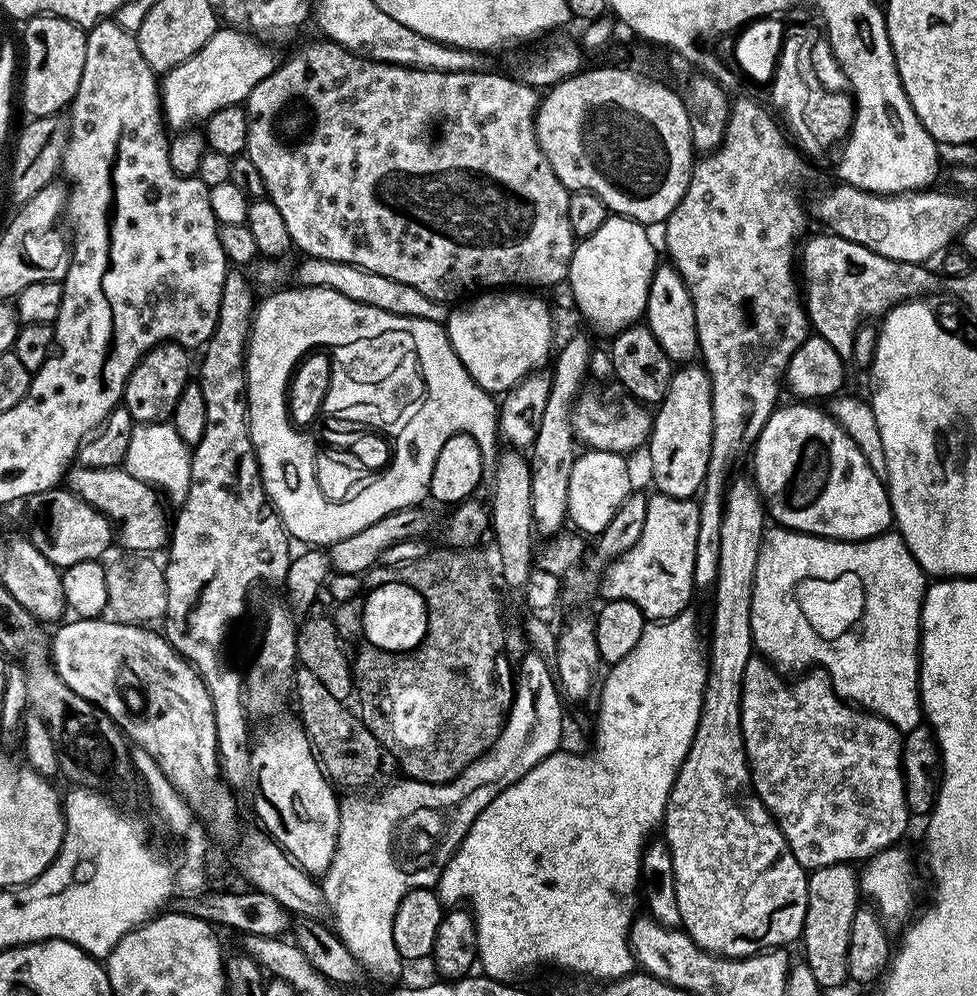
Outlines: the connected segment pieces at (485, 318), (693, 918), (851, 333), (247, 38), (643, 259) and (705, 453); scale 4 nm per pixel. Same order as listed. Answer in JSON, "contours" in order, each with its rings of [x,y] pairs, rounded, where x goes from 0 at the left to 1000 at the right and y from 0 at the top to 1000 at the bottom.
{"contours":[[[[499,291],[494,295],[484,296],[478,302],[480,305],[476,309],[464,308],[460,312],[456,332],[465,347],[465,355],[469,355],[473,367],[477,367],[477,371],[485,380],[485,384],[496,394],[501,396],[520,394],[535,378],[556,370],[562,364],[563,354],[566,352],[566,310],[563,308],[562,302],[557,302],[553,297],[556,296],[546,295],[540,291]]],[[[755,478],[746,485],[741,496],[731,585],[733,596],[729,600],[729,644],[723,647],[725,680],[714,733],[710,733],[710,745],[706,745],[704,760],[698,765],[686,793],[678,828],[678,842],[684,848],[686,861],[690,861],[690,890],[694,894],[694,918],[699,935],[719,954],[747,964],[774,960],[787,952],[802,952],[810,944],[818,945],[822,941],[828,881],[771,791],[770,775],[766,771],[759,737],[759,681],[764,681],[764,665],[768,665],[772,657],[768,608],[778,547],[784,537],[784,511],[773,481]]],[[[828,236],[817,253],[817,269],[821,274],[821,304],[827,315],[830,332],[836,337],[845,339],[845,343],[850,343],[850,347],[854,347],[854,351],[858,351],[863,361],[868,363],[872,359],[876,333],[887,322],[884,321],[887,317],[904,318],[912,309],[918,309],[925,302],[945,298],[947,296],[945,293],[956,292],[960,277],[946,265],[903,259],[903,255],[895,255],[895,251],[878,247],[878,243],[870,243],[861,237],[842,236],[831,238]]],[[[236,26],[222,27],[221,33],[199,54],[199,58],[190,58],[186,66],[178,66],[178,70],[167,73],[165,85],[165,108],[168,110],[168,119],[171,128],[176,131],[195,130],[202,122],[212,120],[215,114],[227,110],[231,106],[241,104],[249,105],[254,99],[256,90],[268,82],[285,67],[285,60],[278,57],[278,52],[273,48],[275,45],[269,39],[263,38],[253,32],[247,32],[245,28]]],[[[623,216],[620,223],[616,223],[616,227],[612,227],[612,231],[608,231],[608,235],[597,238],[591,244],[590,250],[585,253],[585,262],[583,263],[583,271],[581,272],[581,284],[586,289],[586,299],[589,301],[589,312],[594,312],[608,328],[614,333],[622,333],[621,335],[629,335],[637,332],[639,329],[650,326],[651,321],[660,316],[663,312],[663,292],[665,291],[665,283],[667,277],[671,274],[673,268],[673,260],[671,261],[671,249],[667,246],[667,241],[663,238],[664,230],[660,226],[653,224],[652,221],[644,221],[641,217]]],[[[701,364],[689,372],[686,388],[667,418],[667,436],[661,447],[675,497],[706,502],[720,491],[730,432],[729,385],[725,373],[715,364]]]]}

